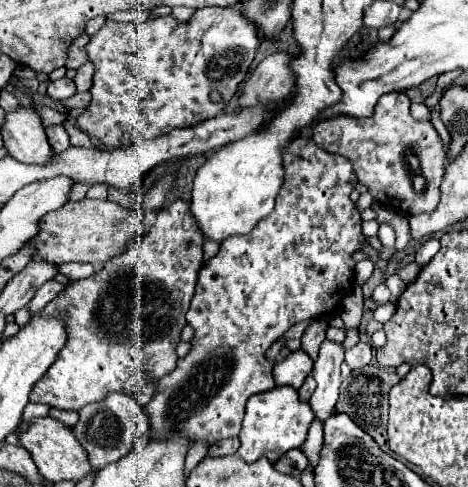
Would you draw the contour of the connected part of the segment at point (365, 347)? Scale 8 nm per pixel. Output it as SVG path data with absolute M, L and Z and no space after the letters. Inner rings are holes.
M359 342L357 346L353 346L351 350L345 352L345 364L353 370L367 366L371 358L373 358L373 348L367 342Z

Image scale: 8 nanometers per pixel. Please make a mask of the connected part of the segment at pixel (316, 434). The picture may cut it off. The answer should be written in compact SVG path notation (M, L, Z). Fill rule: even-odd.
M313 422L311 428L309 428L309 436L307 436L305 444L301 446L303 454L307 456L307 460L309 460L309 464L311 464L313 468L315 468L317 462L319 462L319 452L321 452L321 448L323 448L323 424Z

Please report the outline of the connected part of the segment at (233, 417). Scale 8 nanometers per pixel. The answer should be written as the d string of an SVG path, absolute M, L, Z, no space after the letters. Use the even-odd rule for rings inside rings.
M307 136L293 140L281 156L285 176L275 200L275 210L257 222L249 236L231 236L225 240L217 256L213 256L199 272L195 296L187 312L187 324L195 330L191 340L193 348L177 362L177 368L171 374L157 382L157 392L145 408L153 438L179 434L191 442L201 440L211 444L237 436L245 414L245 402L257 392L275 388L275 380L271 376L273 364L265 360L267 348L297 322L319 318L325 312L331 314L337 298L341 306L345 294L353 286L353 254L367 244L367 238L361 232L361 216L355 202L349 198L357 184L355 172L353 184L349 180L353 164L345 156L321 150Z

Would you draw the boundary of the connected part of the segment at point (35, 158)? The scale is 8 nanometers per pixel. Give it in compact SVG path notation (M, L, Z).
M19 106L5 114L5 124L1 126L3 146L9 154L25 164L45 164L53 150L49 148L41 116L35 108Z

